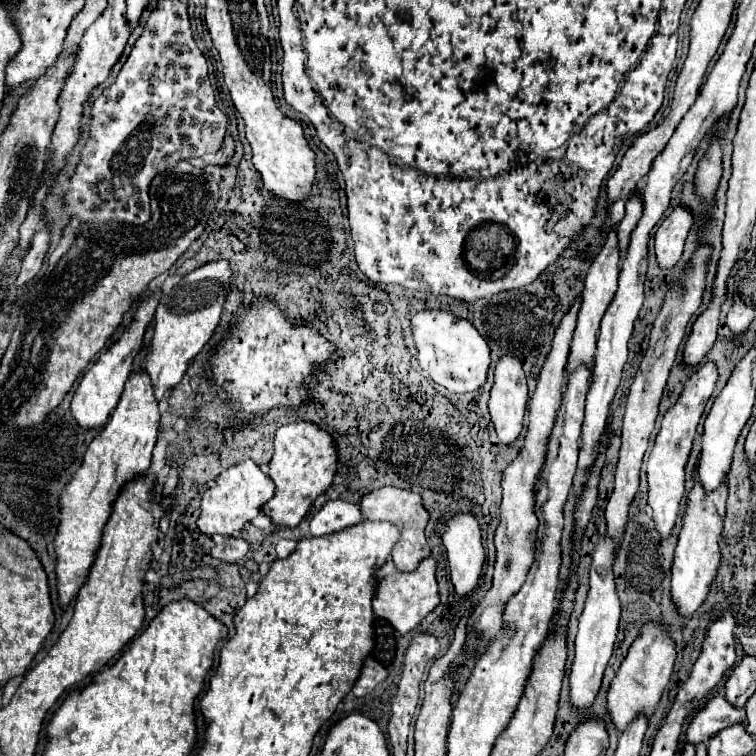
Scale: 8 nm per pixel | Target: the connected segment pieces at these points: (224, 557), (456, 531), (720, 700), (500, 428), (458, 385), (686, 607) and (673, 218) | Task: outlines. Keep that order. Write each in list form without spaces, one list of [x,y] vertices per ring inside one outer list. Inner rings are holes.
[[[224,538],[224,542],[218,546],[214,546],[210,550],[210,556],[220,560],[220,562],[228,562],[228,564],[234,564],[234,562],[240,562],[250,550],[250,544],[242,538]]]
[[[470,512],[454,514],[442,532],[442,544],[446,548],[450,580],[456,594],[466,596],[478,586],[478,578],[484,566],[482,532],[476,518]]]
[[[724,696],[710,698],[690,720],[686,728],[686,738],[692,744],[708,742],[720,728],[728,728],[728,724],[740,724],[744,722],[744,708],[736,708],[728,704]]]
[[[504,354],[494,368],[494,386],[490,390],[490,414],[496,434],[510,444],[522,430],[526,416],[528,388],[522,362],[516,356]]]
[[[422,310],[410,318],[410,326],[416,344],[416,362],[432,382],[450,392],[474,392],[486,382],[490,348],[468,320],[446,310]]]
[[[698,466],[694,470],[694,486],[686,494],[686,512],[684,524],[678,534],[678,546],[672,564],[672,600],[680,612],[680,616],[690,618],[694,610],[704,602],[712,580],[716,578],[716,570],[720,564],[718,536],[722,532],[724,514],[726,514],[726,498],[728,498],[728,482],[724,480],[720,488],[706,492],[702,480],[698,476]]]
[[[678,204],[660,224],[658,232],[656,232],[656,260],[660,264],[660,268],[668,270],[672,268],[684,250],[684,242],[686,236],[690,232],[694,224],[694,212],[688,206]]]

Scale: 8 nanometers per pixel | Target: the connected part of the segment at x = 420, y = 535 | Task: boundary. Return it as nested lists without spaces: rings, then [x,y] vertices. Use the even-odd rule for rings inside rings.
[[[380,488],[372,490],[362,496],[360,500],[360,510],[362,510],[362,520],[374,520],[374,522],[390,522],[400,530],[400,538],[396,546],[392,548],[392,562],[398,570],[402,572],[412,572],[416,564],[424,558],[430,556],[430,546],[424,536],[424,528],[428,524],[428,512],[422,506],[422,498],[410,490],[400,490],[400,488]]]

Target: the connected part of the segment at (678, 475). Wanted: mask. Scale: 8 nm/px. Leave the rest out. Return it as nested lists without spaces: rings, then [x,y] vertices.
[[[706,360],[686,382],[684,388],[678,396],[678,400],[668,408],[668,412],[664,414],[660,432],[654,440],[654,448],[650,452],[648,458],[648,506],[652,508],[652,520],[656,522],[656,528],[662,536],[670,536],[676,516],[678,516],[678,508],[680,502],[684,498],[684,466],[692,448],[692,440],[696,434],[696,426],[698,420],[706,408],[708,398],[712,396],[714,388],[718,382],[718,370],[716,364],[712,360]]]

